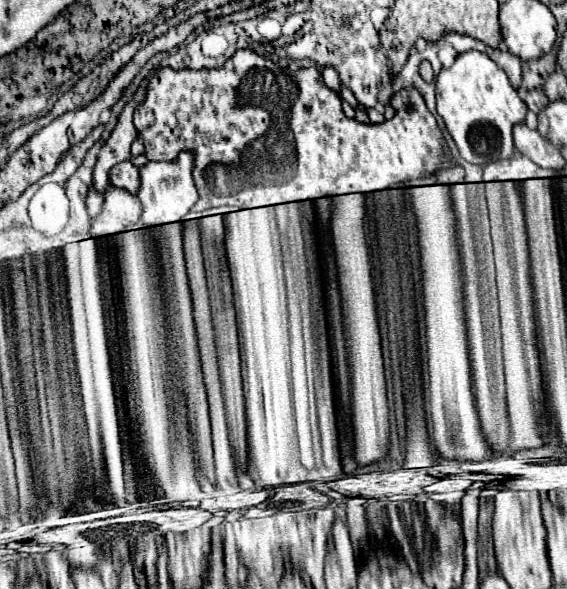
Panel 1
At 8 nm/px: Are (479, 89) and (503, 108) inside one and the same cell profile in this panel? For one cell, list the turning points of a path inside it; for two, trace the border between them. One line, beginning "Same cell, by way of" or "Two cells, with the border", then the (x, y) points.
Same cell, by way of (491, 98)

